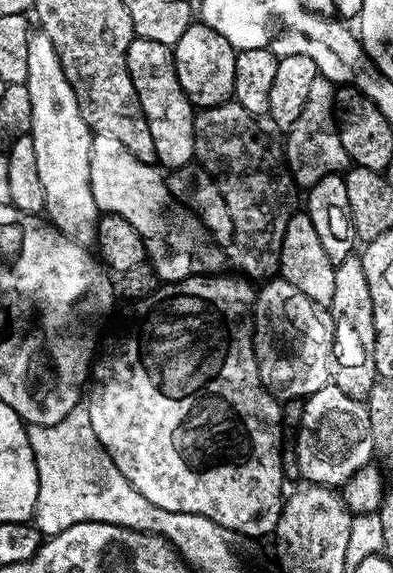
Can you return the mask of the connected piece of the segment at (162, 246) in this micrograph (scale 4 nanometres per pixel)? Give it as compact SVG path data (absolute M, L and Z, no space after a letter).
M101 134L92 135L92 147L90 148L90 188L94 192L96 207L106 214L117 214L122 220L130 220L134 228L138 230L138 236L144 241L147 261L156 272L157 279L165 283L183 282L185 278L203 275L205 272L216 272L223 264L224 258L220 255L221 247L213 244L204 227L200 225L195 214L174 204L165 175L156 166L142 164L113 140L110 136Z

